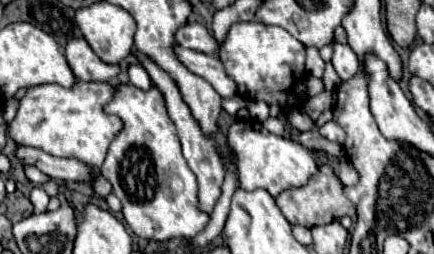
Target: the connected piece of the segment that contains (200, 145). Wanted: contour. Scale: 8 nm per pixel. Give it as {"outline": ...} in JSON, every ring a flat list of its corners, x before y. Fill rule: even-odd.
{"outline":[[136,51,136,55,138,55,140,63,144,65,144,69,148,71,152,83,158,85,158,87,162,89,162,93,164,93,166,107,168,107,168,115,170,115,170,119,174,121,174,125,176,125,176,129,178,129,178,137,180,137,180,143,182,143,182,153,184,153,184,157,186,157,186,161,188,161,188,167,192,169,192,173,194,173,196,179,198,179,198,209,210,215,212,209,214,209,214,205,216,205,216,201,220,199,220,193,222,193,220,189,222,189,224,175,226,175,226,171,224,171,224,161,218,157,216,147,214,147,214,141,210,141,208,137,204,137,204,133,200,131,198,123,196,123,194,117,190,115,190,109,188,109,188,105,182,101,182,95,180,95,178,87,174,85,174,81,170,79,170,75,168,75,166,71,162,71,156,63,152,63,148,57,140,55,138,51]]}

